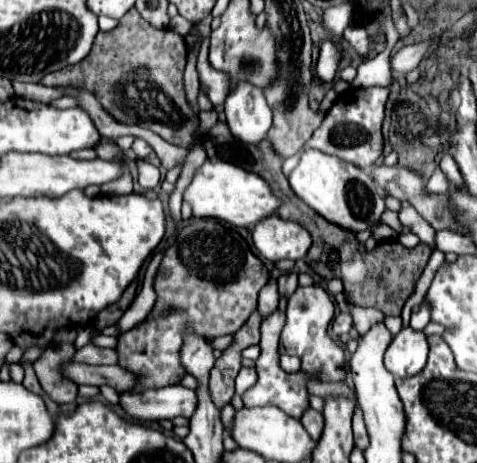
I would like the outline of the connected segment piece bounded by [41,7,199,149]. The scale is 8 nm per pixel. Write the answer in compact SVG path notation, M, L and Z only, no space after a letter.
M127 11L113 31L99 31L91 53L79 65L67 65L59 73L49 73L41 83L55 85L81 85L93 89L101 105L121 123L139 125L161 135L173 145L193 149L197 143L199 119L191 109L185 87L183 69L187 61L185 37L171 29L155 29L147 25L139 11Z

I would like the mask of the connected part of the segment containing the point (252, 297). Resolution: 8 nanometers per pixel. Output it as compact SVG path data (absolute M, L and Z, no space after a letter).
M191 219L185 227L179 229L177 237L167 245L161 265L157 269L153 289L157 293L157 301L143 323L133 327L127 333L119 335L119 343L115 347L119 361L117 365L127 369L137 377L137 383L127 393L141 393L143 389L159 389L167 385L179 385L181 377L187 375L181 363L181 345L187 333L195 333L203 339L221 337L227 333L235 333L255 311L253 301L257 305L259 291L269 283L269 271L253 255L247 241L229 225L217 219Z

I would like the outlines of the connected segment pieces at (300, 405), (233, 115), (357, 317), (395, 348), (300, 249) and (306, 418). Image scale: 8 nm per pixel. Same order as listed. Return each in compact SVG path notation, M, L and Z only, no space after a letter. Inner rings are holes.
M275 311L273 315L269 315L263 323L261 323L261 379L255 383L255 387L251 387L243 401L245 401L245 407L279 407L281 411L285 411L287 415L299 419L301 413L309 407L309 393L307 393L307 379L311 375L303 373L303 371L297 371L297 373L285 373L281 367L279 367L279 351L277 351L277 345L279 345L279 333L283 329L283 321L285 321L285 313L281 311Z
M239 81L225 99L225 115L231 133L245 143L259 143L267 137L271 127L271 109L265 101L263 89Z
M349 305L349 307L351 307L353 323L357 325L359 335L365 335L373 325L383 321L383 313L379 313L377 309L361 309L361 307L355 307L355 305Z
M401 329L385 353L385 369L399 379L417 375L427 363L427 353L427 339L421 331Z
M271 215L259 221L253 229L253 243L261 257L269 261L303 259L311 247L311 235L293 221L283 221L279 215Z
M307 409L301 417L301 423L303 427L307 429L307 433L313 437L313 439L319 439L321 437L321 431L323 431L323 415L315 409Z

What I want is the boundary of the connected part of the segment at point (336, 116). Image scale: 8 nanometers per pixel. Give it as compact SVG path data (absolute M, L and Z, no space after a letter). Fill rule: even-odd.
M359 87L341 93L335 99L333 107L329 109L327 117L323 119L321 127L313 133L313 137L305 143L305 147L313 147L327 155L335 155L343 161L357 165L359 169L371 167L383 151L381 123L385 115L387 95L389 95L387 87Z

